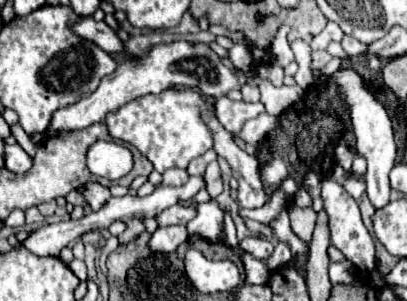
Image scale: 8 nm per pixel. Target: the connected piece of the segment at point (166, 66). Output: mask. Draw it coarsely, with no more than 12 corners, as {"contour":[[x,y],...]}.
{"contour":[[171,42],[121,62],[93,94],[55,110],[45,138],[85,130],[173,84],[241,90],[205,44]]}

